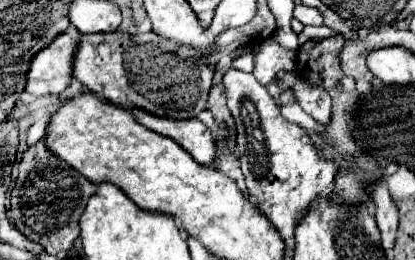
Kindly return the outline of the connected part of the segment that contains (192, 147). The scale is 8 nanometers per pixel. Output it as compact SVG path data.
M131 110L139 124L147 126L153 132L159 132L171 140L175 140L181 148L185 148L199 164L213 166L217 162L217 148L209 128L203 122L193 120L169 120L151 116L145 110Z

